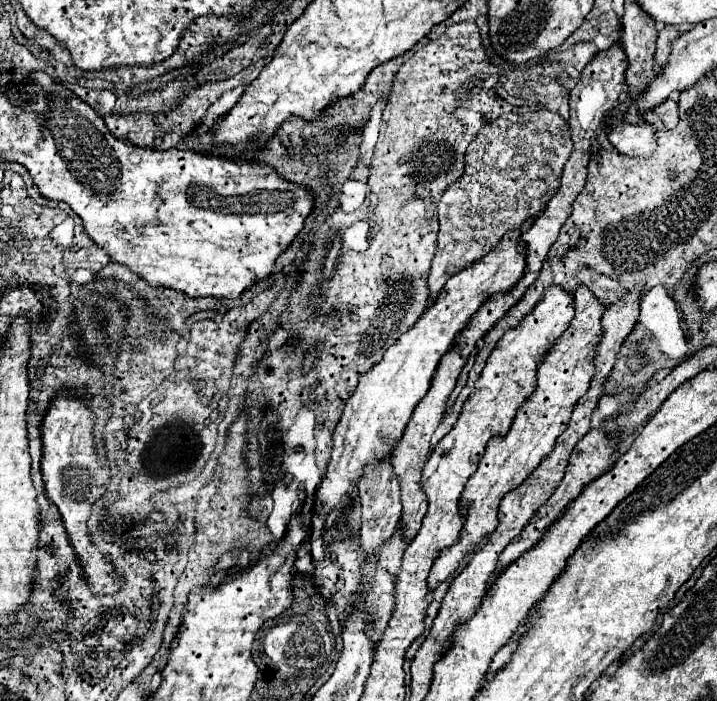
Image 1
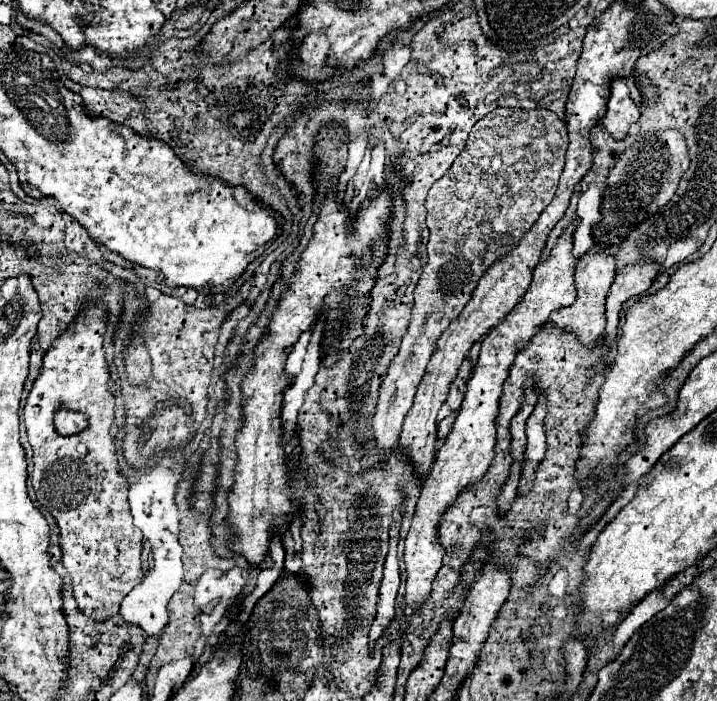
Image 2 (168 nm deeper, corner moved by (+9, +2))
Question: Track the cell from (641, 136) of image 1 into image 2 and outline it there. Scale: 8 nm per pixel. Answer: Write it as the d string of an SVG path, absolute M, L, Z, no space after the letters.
M613 79L611 81L611 95L607 101L607 113L601 119L603 127L615 137L623 139L633 123L639 119L639 107L631 99L627 79Z

